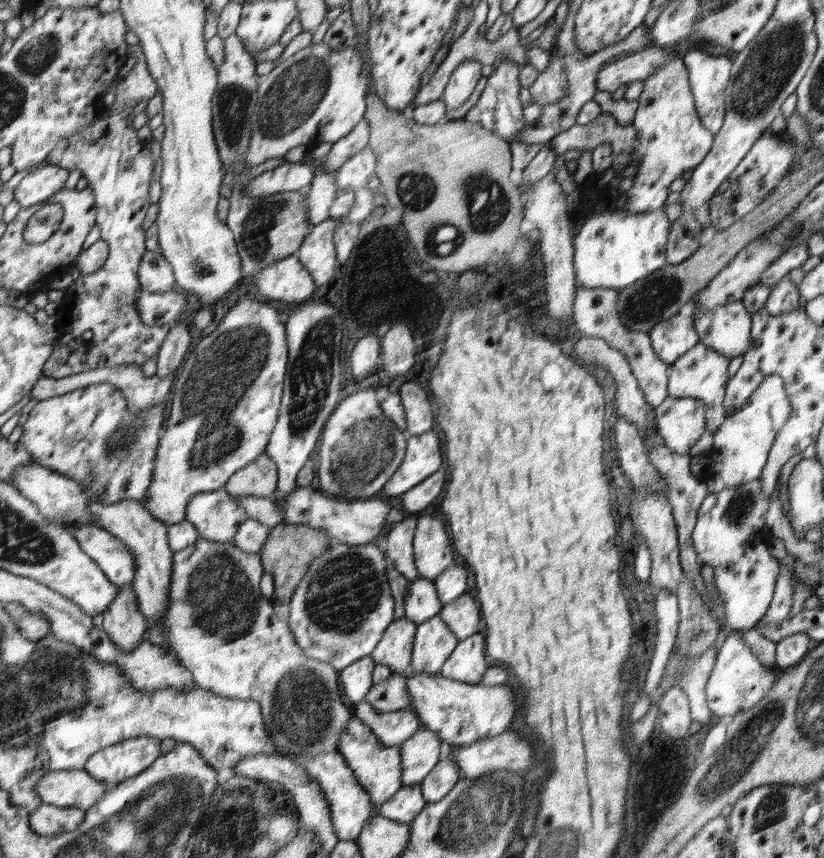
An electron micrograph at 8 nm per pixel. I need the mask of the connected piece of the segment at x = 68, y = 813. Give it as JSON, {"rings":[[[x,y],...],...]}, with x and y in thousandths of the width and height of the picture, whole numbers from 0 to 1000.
{"rings":[[[53,936],[38,950],[40,966],[53,974],[92,970],[103,959],[106,946],[92,941]]]}

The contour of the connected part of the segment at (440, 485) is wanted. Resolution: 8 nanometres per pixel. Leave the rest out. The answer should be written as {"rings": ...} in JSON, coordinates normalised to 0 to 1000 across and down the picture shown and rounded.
{"rings":[[[539,536],[539,543],[534,544],[529,551],[524,551],[522,556],[505,565],[498,573],[490,575],[488,580],[488,590],[495,597],[507,597],[515,594],[527,580],[534,580],[539,575],[541,566],[541,548],[544,548],[544,538]]]}

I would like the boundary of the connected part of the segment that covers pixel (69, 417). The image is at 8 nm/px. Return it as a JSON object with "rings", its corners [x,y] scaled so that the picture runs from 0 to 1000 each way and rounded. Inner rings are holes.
{"rings":[[[136,445],[112,448],[47,469],[29,497],[24,517],[32,520],[44,538],[92,558],[103,569],[125,573],[124,562],[129,559],[129,580],[123,580],[126,585],[138,586],[158,580],[174,583],[188,561],[188,536],[198,514],[194,506],[201,500],[205,477],[205,472],[194,471],[174,479],[160,479],[152,457],[144,450]],[[133,541],[138,541],[141,548],[131,548]]]}

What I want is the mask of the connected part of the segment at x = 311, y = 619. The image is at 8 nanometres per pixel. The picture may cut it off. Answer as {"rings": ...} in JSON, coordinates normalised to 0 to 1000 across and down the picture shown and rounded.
{"rings":[[[403,628],[402,636],[397,639],[397,643],[390,646],[386,650],[380,653],[379,659],[375,660],[373,669],[365,674],[363,683],[359,685],[358,692],[352,698],[352,718],[350,718],[350,727],[353,732],[354,739],[357,739],[364,755],[369,759],[369,762],[379,768],[388,769],[388,772],[396,772],[408,781],[420,780],[421,776],[431,774],[437,770],[437,767],[449,766],[460,752],[460,748],[465,744],[465,739],[471,734],[471,731],[479,724],[479,697],[476,695],[475,683],[471,678],[471,655],[466,642],[456,634],[449,632],[447,634],[432,634],[426,636],[419,632],[411,632]]]}

